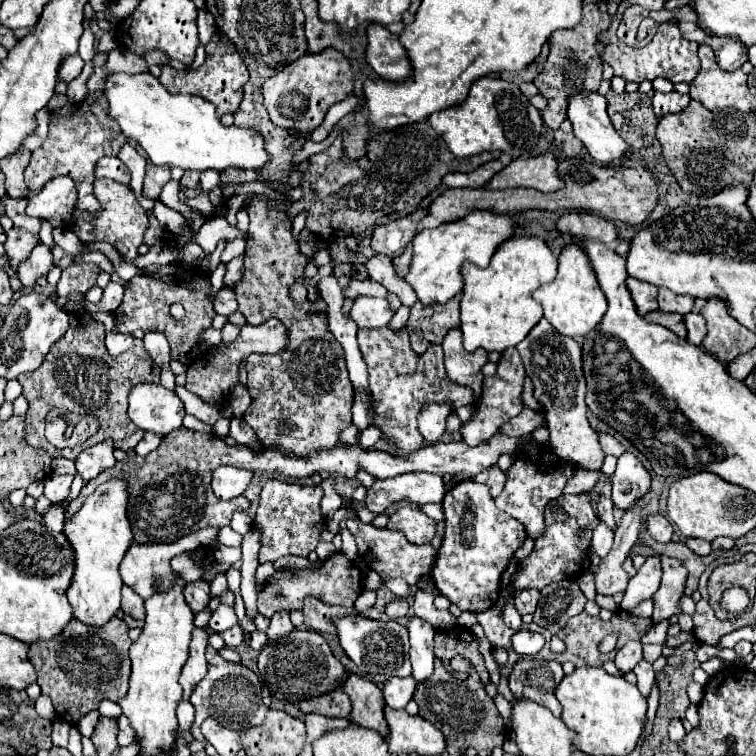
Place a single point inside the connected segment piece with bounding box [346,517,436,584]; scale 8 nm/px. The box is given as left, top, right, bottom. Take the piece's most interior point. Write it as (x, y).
(387, 552)

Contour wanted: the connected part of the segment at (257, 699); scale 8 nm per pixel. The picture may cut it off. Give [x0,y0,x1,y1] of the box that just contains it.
[192,648,268,740]

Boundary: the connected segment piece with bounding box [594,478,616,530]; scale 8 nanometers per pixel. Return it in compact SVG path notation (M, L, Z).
M610 478L604 480L602 490L600 490L600 496L598 496L598 502L596 502L594 506L596 506L598 518L604 520L612 530L616 530L616 526L614 526L614 516L612 516L614 506L612 506L612 500L610 500Z

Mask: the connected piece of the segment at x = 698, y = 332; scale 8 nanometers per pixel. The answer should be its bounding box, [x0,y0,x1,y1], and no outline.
[684,312,706,346]

